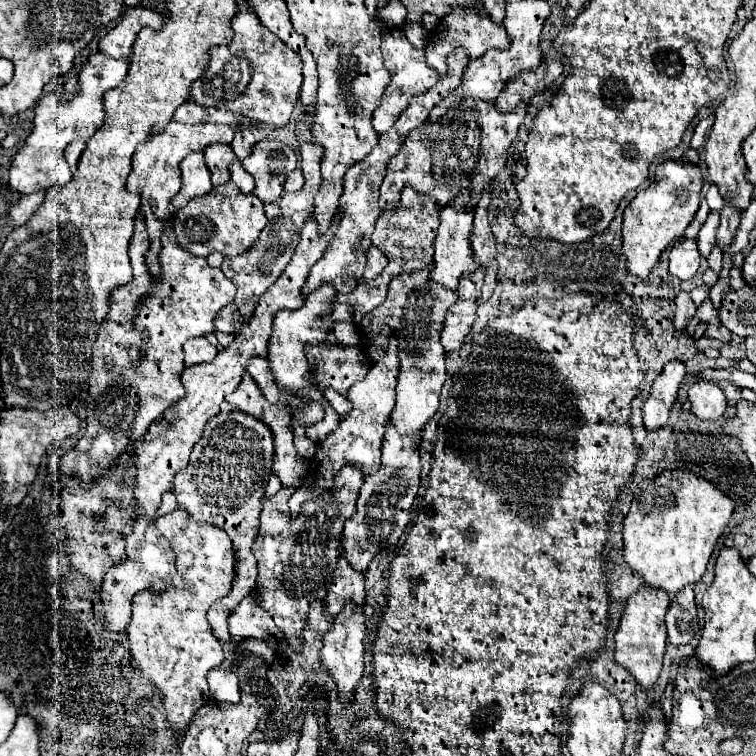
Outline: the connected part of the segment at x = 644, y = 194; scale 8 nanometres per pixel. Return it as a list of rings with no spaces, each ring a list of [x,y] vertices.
[[[684,158],[662,162],[656,168],[654,182],[636,194],[636,198],[630,202],[630,206],[624,210],[624,222],[622,222],[622,236],[624,236],[624,256],[628,260],[626,270],[630,274],[636,274],[640,278],[648,278],[650,268],[658,262],[662,250],[666,250],[668,244],[674,240],[680,240],[684,236],[686,226],[694,220],[694,214],[700,206],[700,192],[702,192],[702,172],[696,164],[690,164]]]

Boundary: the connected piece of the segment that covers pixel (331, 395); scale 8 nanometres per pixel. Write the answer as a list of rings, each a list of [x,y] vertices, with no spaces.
[[[326,388],[326,400],[330,402],[330,406],[336,410],[336,414],[338,414],[340,418],[344,418],[346,414],[350,414],[350,400],[348,400],[346,396],[338,394],[336,390]]]

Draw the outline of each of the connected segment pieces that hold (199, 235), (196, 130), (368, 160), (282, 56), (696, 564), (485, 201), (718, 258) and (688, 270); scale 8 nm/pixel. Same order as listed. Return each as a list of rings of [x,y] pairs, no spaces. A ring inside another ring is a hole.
[[[228,182],[214,192],[208,192],[202,198],[194,198],[186,208],[178,210],[174,222],[174,230],[178,236],[178,244],[196,256],[208,256],[212,252],[220,252],[228,258],[246,252],[256,240],[260,230],[266,226],[268,218],[264,214],[264,204],[254,194],[244,196],[234,182]]]
[[[168,122],[166,126],[162,126],[162,130],[154,130],[154,134],[142,144],[138,146],[134,160],[132,160],[132,174],[128,178],[128,188],[132,192],[138,190],[140,198],[142,198],[142,212],[146,216],[146,226],[148,226],[148,234],[150,234],[150,252],[146,256],[148,260],[148,268],[154,276],[158,276],[160,264],[158,264],[158,252],[160,252],[160,234],[162,234],[162,226],[166,216],[170,216],[170,200],[178,194],[178,190],[182,188],[182,176],[180,176],[180,162],[192,154],[192,152],[202,152],[206,146],[220,142],[220,144],[230,144],[234,138],[234,128],[226,126],[226,124],[198,124],[198,126],[186,126],[180,122]]]
[[[454,50],[454,54],[450,54],[448,60],[448,72],[440,74],[438,78],[438,86],[434,86],[434,90],[428,90],[426,94],[418,94],[418,98],[410,100],[410,106],[402,112],[402,118],[398,118],[398,122],[394,122],[394,126],[378,136],[378,144],[372,148],[372,154],[366,156],[362,162],[354,164],[344,178],[344,194],[340,196],[340,208],[344,208],[344,214],[340,216],[340,224],[338,230],[330,242],[330,246],[326,248],[324,256],[312,266],[310,276],[304,284],[304,294],[310,294],[312,290],[316,290],[322,284],[332,284],[338,292],[350,292],[356,288],[356,280],[362,278],[364,274],[364,266],[366,266],[366,250],[372,246],[370,242],[370,234],[374,232],[374,224],[380,216],[380,206],[378,206],[378,196],[380,196],[380,184],[384,180],[386,174],[386,166],[390,162],[390,158],[394,158],[394,154],[398,154],[402,142],[406,140],[408,132],[412,128],[422,126],[422,122],[428,120],[430,110],[452,90],[458,88],[462,82],[462,72],[468,66],[470,58],[466,58],[466,50]]]
[[[252,10],[238,12],[232,18],[232,30],[234,40],[230,44],[210,50],[210,66],[204,76],[192,84],[190,102],[238,112],[268,126],[286,126],[302,86],[300,56],[266,30]]]
[[[664,470],[636,486],[630,512],[624,518],[624,558],[638,574],[642,574],[646,584],[662,588],[668,594],[678,594],[686,584],[696,584],[706,572],[716,542],[728,526],[734,508],[734,502],[706,478],[688,470]]]
[[[490,186],[482,192],[482,198],[476,206],[474,216],[474,232],[472,232],[472,250],[476,254],[476,260],[486,266],[486,278],[482,286],[482,298],[478,302],[484,302],[492,290],[496,288],[496,240],[492,234],[492,228],[488,224],[488,206],[490,206]]]
[[[716,246],[714,250],[712,250],[712,254],[708,256],[707,262],[708,266],[716,273],[718,276],[722,274],[722,255],[723,252]]]
[[[680,240],[670,250],[670,274],[680,280],[690,280],[700,266],[696,240]]]

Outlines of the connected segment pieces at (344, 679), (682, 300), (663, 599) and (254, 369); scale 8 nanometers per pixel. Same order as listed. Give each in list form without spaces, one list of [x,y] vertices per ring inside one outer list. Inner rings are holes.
[[[348,602],[340,614],[336,616],[332,628],[322,636],[322,664],[330,670],[330,676],[336,680],[338,684],[338,694],[342,702],[350,702],[354,688],[358,684],[358,680],[362,678],[362,670],[364,670],[364,638],[368,634],[368,626],[366,626],[366,614],[362,606],[354,606],[354,602]]]
[[[684,290],[678,292],[678,296],[676,296],[676,318],[674,318],[674,326],[678,326],[678,330],[684,330],[686,324],[688,324],[688,320],[694,316],[694,312],[696,312],[696,306],[694,306],[690,294],[684,292]]]
[[[642,584],[636,592],[628,596],[626,610],[620,620],[620,628],[614,636],[616,640],[616,662],[630,670],[642,690],[650,690],[660,676],[662,670],[662,656],[666,648],[666,624],[664,614],[670,606],[670,596],[662,594],[662,590],[646,590]]]
[[[250,358],[250,362],[246,364],[246,372],[256,380],[256,384],[260,386],[262,394],[266,396],[268,402],[278,402],[280,400],[280,390],[278,386],[274,386],[274,374],[270,374],[270,366],[266,362],[266,358]]]

